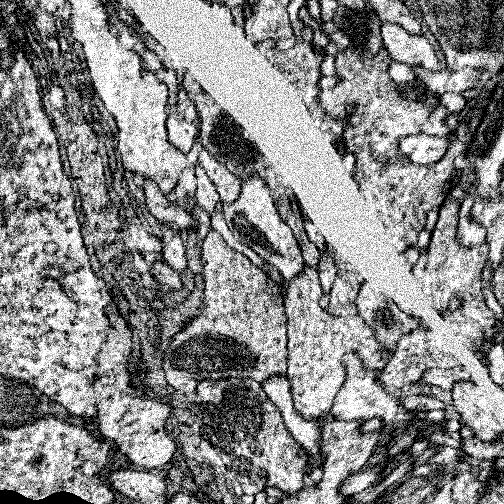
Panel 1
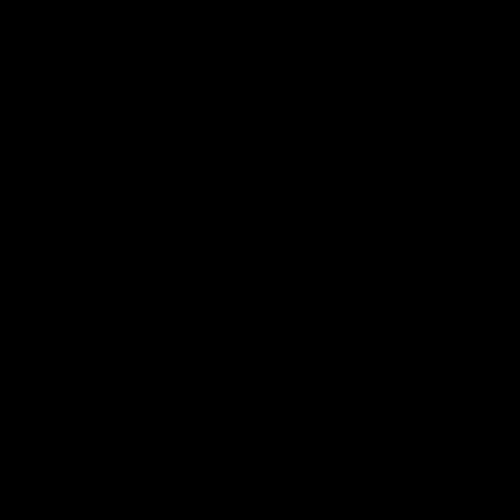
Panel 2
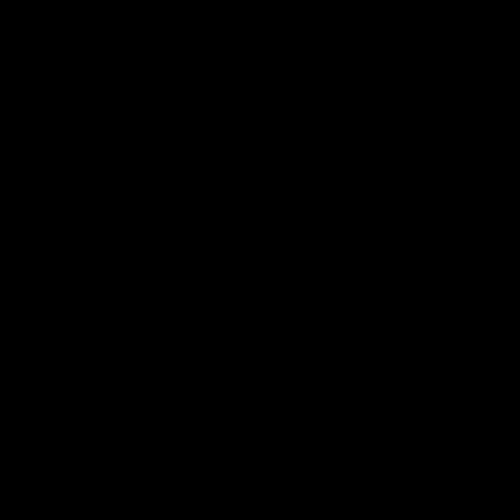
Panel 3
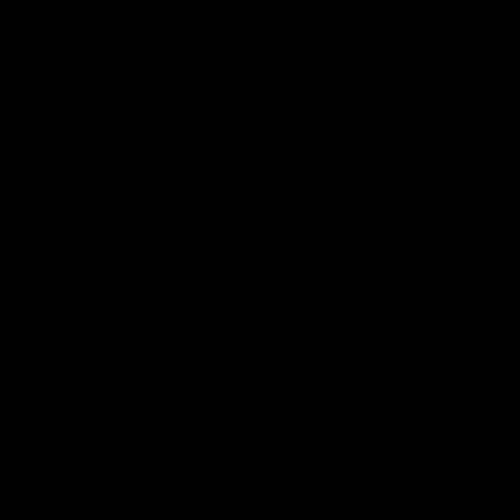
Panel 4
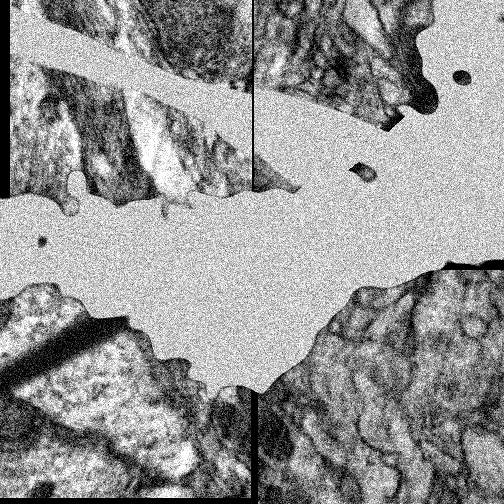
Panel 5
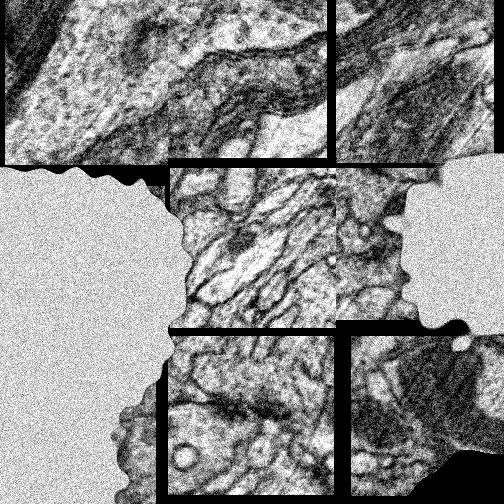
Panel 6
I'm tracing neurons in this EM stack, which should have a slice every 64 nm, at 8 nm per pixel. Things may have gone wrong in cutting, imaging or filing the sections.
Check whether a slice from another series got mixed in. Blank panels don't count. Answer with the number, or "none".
none

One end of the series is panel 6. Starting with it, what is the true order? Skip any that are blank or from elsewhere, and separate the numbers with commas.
6, 5, 1

